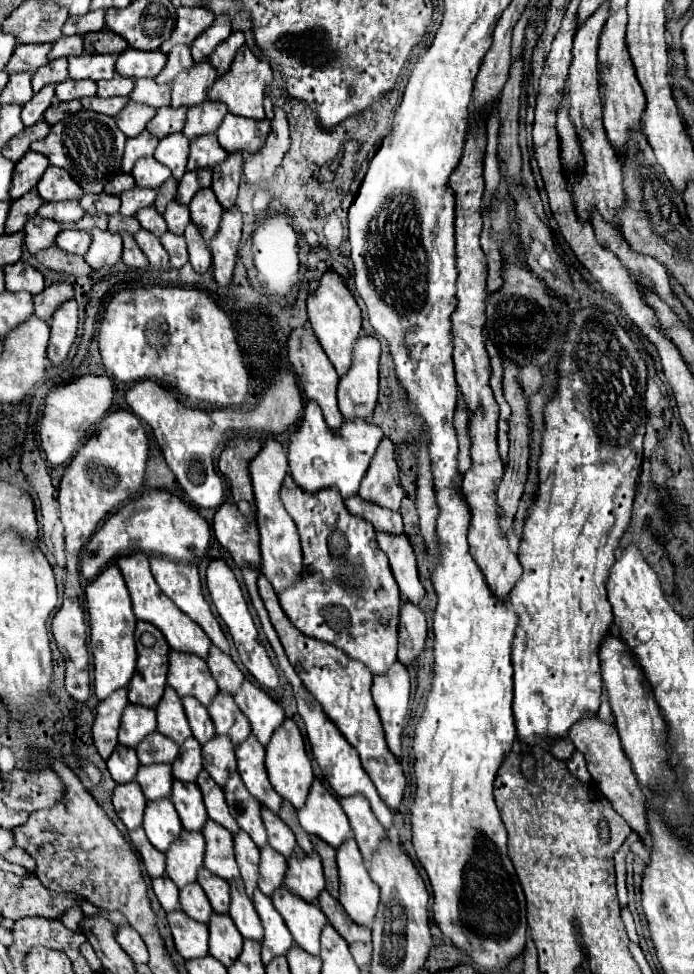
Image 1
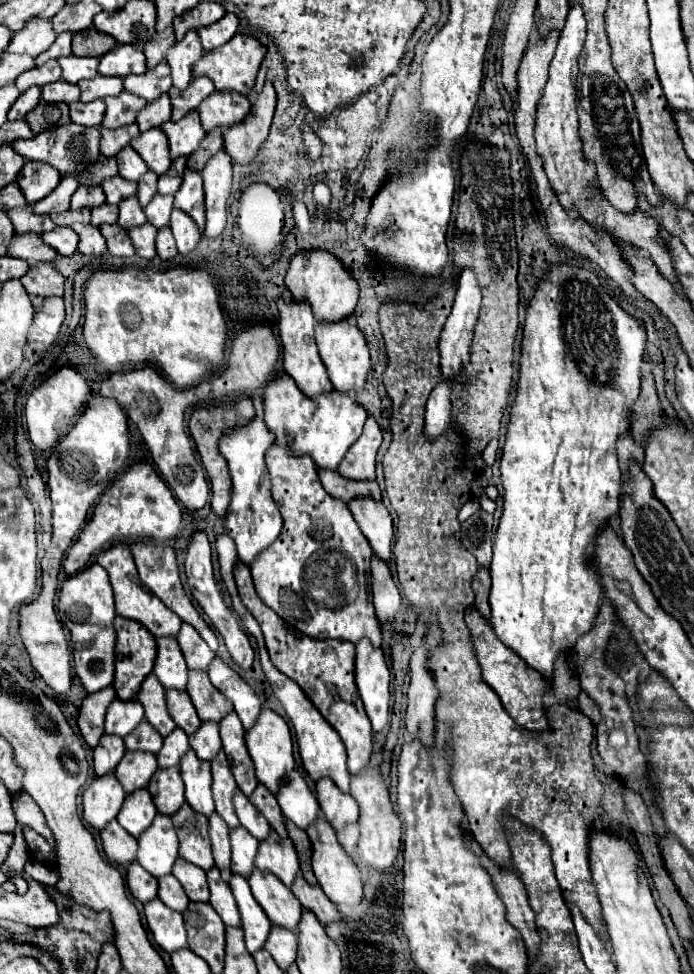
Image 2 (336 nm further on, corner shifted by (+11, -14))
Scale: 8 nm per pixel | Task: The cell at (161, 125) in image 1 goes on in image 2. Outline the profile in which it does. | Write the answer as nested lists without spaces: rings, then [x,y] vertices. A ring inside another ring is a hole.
[[[167,94],[159,96],[159,100],[149,102],[145,108],[141,108],[141,112],[137,116],[137,124],[139,124],[141,132],[145,132],[149,128],[157,128],[167,120],[171,120],[171,102],[169,102]]]

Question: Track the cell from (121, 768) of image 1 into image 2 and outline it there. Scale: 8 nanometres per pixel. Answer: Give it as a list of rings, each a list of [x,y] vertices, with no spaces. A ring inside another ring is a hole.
[[[103,734],[99,744],[93,748],[93,760],[95,760],[95,774],[97,776],[105,776],[107,772],[111,772],[119,760],[125,754],[125,744],[123,738],[119,736],[111,736],[111,734]]]

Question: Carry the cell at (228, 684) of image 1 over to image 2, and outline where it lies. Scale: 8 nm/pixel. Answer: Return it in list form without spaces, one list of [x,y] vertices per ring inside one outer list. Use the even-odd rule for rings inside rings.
[[[187,622],[181,624],[177,642],[179,642],[185,662],[191,670],[207,670],[209,668],[209,662],[215,658],[215,652],[211,652],[211,648],[207,648],[203,638],[195,632],[195,628],[191,628],[191,624],[187,624]]]

